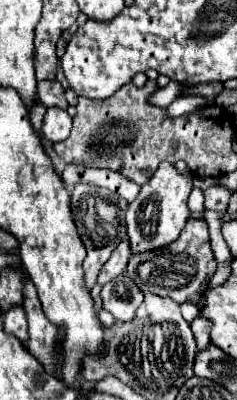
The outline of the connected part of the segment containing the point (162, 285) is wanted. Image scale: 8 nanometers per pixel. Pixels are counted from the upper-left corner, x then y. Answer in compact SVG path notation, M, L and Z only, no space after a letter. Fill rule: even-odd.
M188 218L178 240L174 240L172 244L168 244L160 250L152 250L148 254L134 254L128 262L126 272L136 282L136 286L140 286L142 292L168 296L178 304L184 304L184 302L198 304L202 292L208 286L208 280L216 272L216 266L218 264L210 250L208 224L204 220Z

